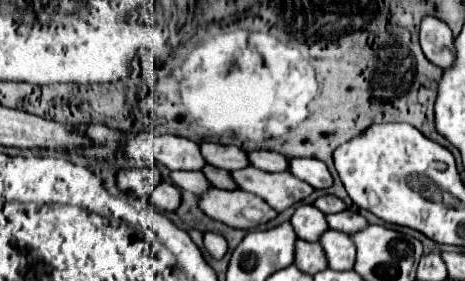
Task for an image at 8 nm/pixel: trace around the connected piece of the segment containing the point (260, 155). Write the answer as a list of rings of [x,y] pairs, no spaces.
[[[256,150],[256,152],[250,152],[248,158],[250,158],[252,166],[256,166],[264,172],[284,172],[284,170],[288,170],[288,158],[278,154],[278,152],[272,152],[272,150]]]

